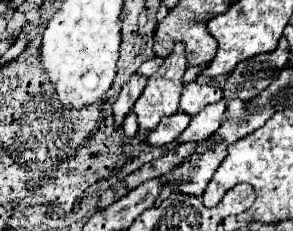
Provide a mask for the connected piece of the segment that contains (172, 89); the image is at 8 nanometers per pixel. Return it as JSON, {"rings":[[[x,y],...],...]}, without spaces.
{"rings":[[[175,43],[173,53],[163,65],[147,79],[147,87],[133,105],[137,123],[141,129],[151,131],[159,125],[161,117],[173,115],[179,109],[179,97],[183,89],[183,73],[187,69],[185,45]]]}

